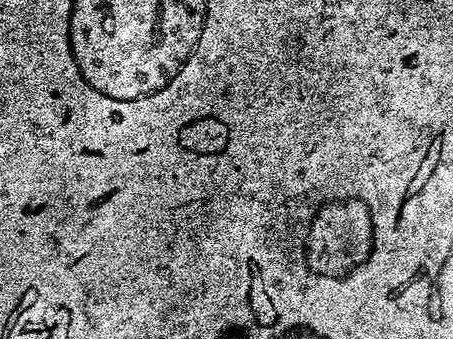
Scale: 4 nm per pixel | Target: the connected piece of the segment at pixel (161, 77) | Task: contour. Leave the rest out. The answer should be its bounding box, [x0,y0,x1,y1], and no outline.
[67,37,203,105]

